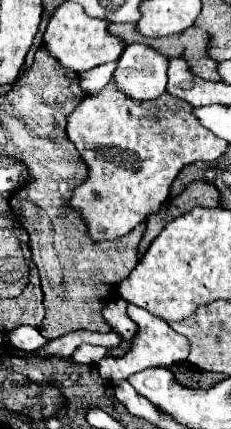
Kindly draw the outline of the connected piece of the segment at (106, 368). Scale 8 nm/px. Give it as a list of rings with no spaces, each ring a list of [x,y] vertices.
[[[126,304],[126,310],[128,310],[128,316],[138,324],[138,332],[136,336],[132,338],[132,344],[130,344],[130,350],[122,356],[122,358],[110,358],[110,356],[104,356],[98,360],[98,370],[100,374],[106,378],[106,380],[124,380],[128,378],[130,374],[136,374],[144,368],[150,368],[150,366],[172,366],[172,364],[182,364],[186,362],[188,358],[188,352],[190,352],[190,344],[184,336],[180,336],[178,332],[174,332],[164,320],[156,318],[154,314],[150,314],[148,310],[144,308],[138,308],[134,304]]]

